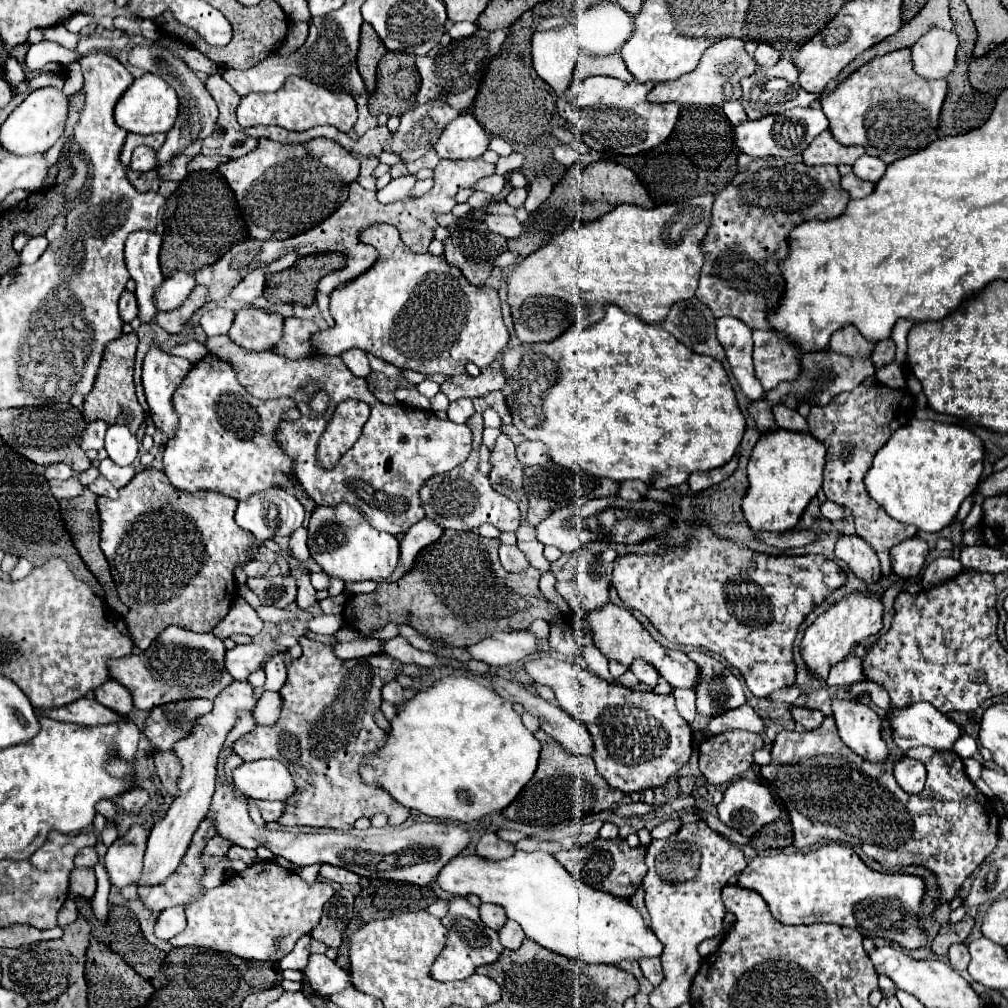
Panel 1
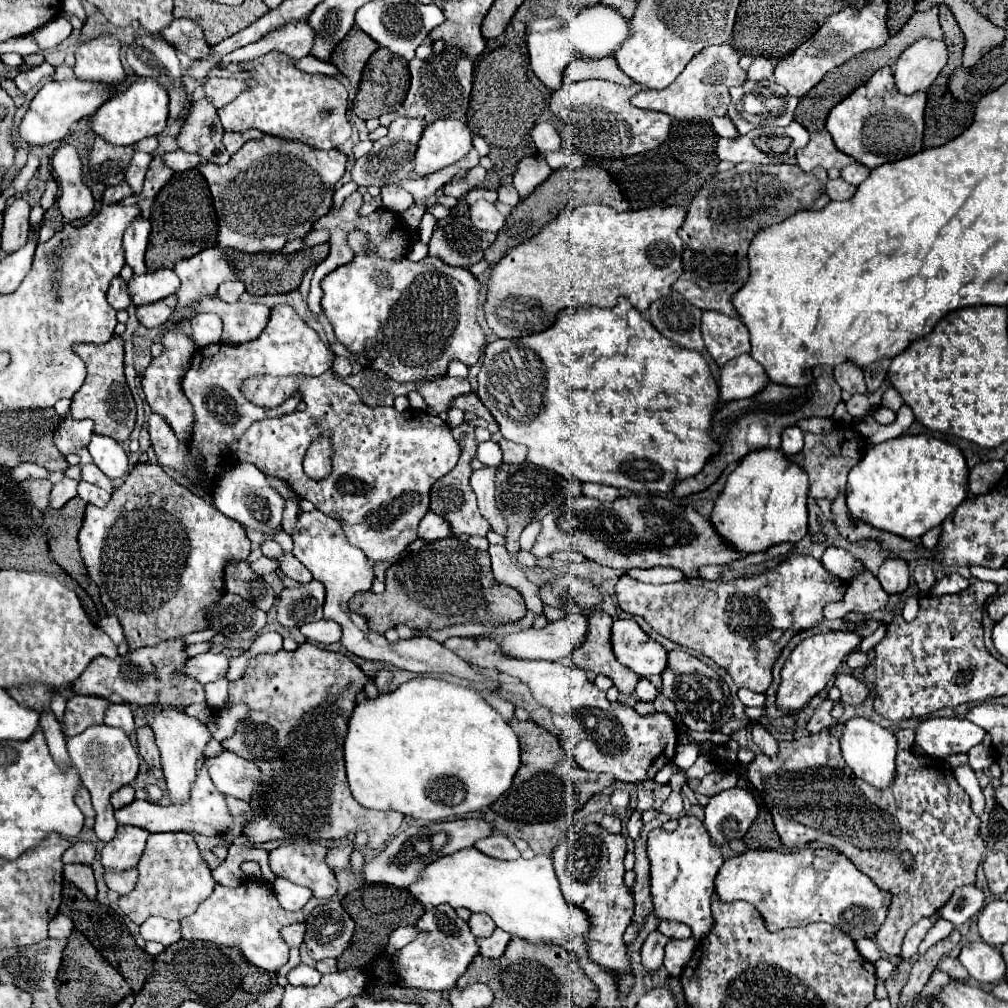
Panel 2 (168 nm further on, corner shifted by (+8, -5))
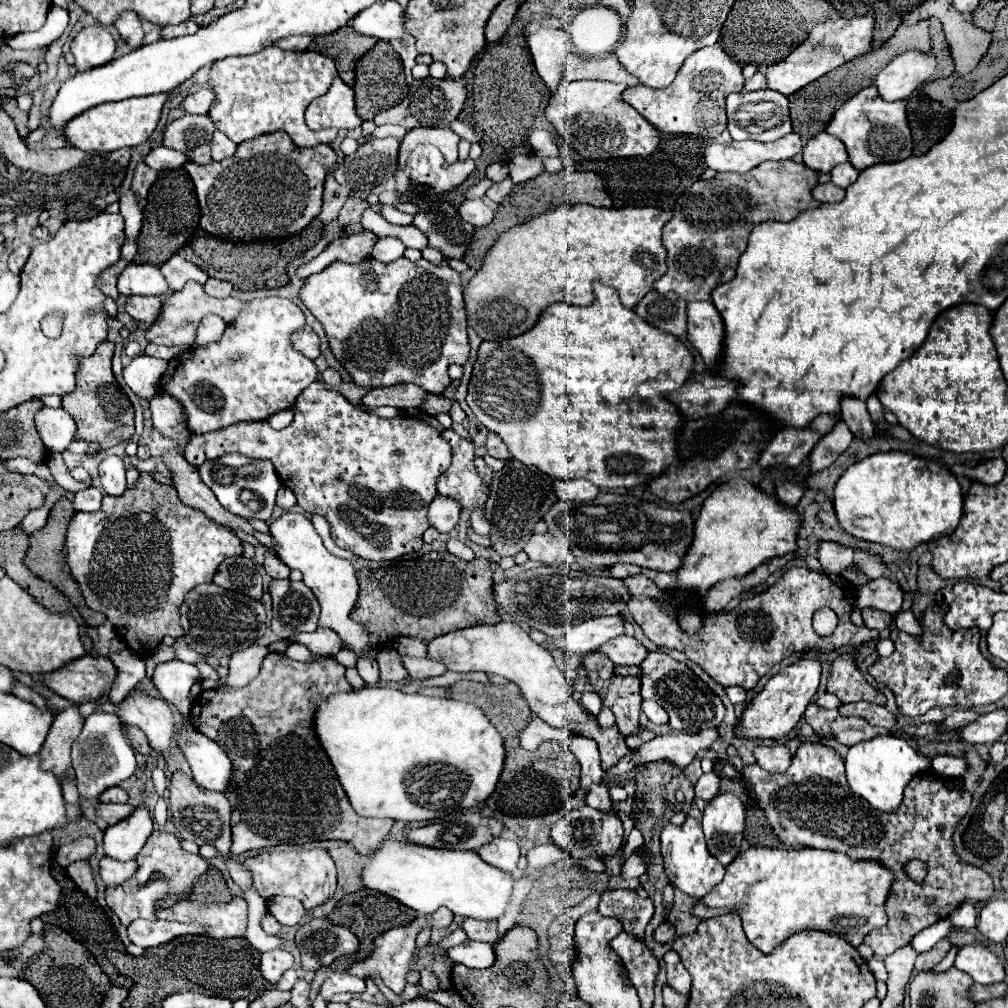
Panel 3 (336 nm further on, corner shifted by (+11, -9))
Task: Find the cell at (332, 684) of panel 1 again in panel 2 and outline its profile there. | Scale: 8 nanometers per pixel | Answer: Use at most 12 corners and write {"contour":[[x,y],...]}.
{"contour":[[313,643],[251,659],[223,749],[253,759],[251,843],[369,833],[343,743],[371,681]]}

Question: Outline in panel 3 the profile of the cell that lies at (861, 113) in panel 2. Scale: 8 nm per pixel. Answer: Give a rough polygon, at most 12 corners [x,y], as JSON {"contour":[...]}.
{"contour":[[862,89],[832,117],[862,171],[912,155],[906,103]]}

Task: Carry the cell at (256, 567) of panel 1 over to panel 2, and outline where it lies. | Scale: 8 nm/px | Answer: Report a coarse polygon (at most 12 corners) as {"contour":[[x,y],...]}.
{"contour":[[261,557],[251,563],[257,575],[265,577],[275,573],[277,561]]}

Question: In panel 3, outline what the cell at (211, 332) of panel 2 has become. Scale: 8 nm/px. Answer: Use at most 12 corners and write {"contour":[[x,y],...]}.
{"contour":[[218,315],[204,317],[196,343],[220,339],[226,323]]}

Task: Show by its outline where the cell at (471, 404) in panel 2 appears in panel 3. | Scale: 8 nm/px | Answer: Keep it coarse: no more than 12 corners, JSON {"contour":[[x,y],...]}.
{"contour":[[428,395],[420,411],[428,415],[448,413],[450,401],[446,397]]}

